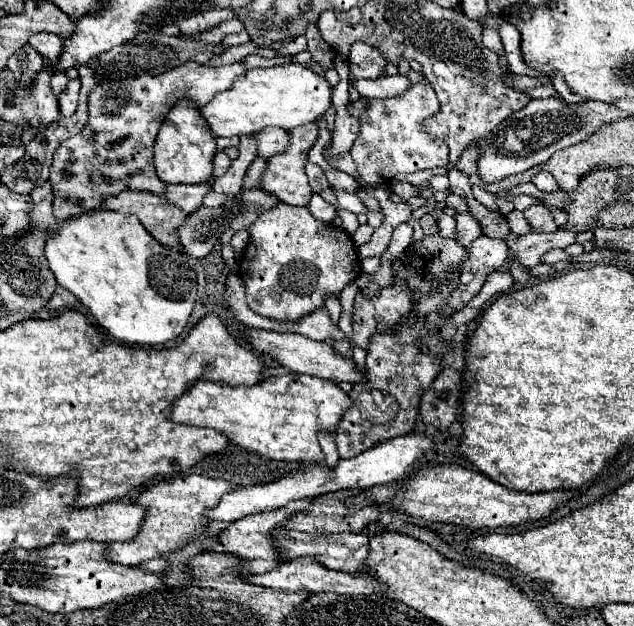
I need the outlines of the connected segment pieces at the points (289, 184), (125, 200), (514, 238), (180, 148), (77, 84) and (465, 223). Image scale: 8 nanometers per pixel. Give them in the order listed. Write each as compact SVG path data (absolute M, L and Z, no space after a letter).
M307 123L307 125L299 125L295 129L289 131L289 145L285 151L277 153L275 157L271 157L267 161L267 169L263 171L261 177L261 185L263 189L267 189L269 193L279 195L279 199L287 205L307 205L313 191L309 187L307 175L305 175L305 163L307 163L307 153L309 149L315 145L315 141L319 138L319 127L315 123Z
M121 191L119 195L107 195L101 201L101 209L133 213L155 241L167 247L179 247L179 241L175 241L175 225L183 221L185 213L159 195Z
M557 229L553 233L537 233L531 231L527 235L515 235L509 233L505 237L505 243L509 247L509 259L497 269L497 271L511 271L511 259L519 261L523 267L535 267L541 263L541 255L549 249L565 249L567 245L575 243L577 233L569 229Z
M185 101L175 105L163 121L155 141L155 169L163 183L207 183L213 177L213 157L217 153L215 137L201 121L199 109Z
M73 79L73 81L69 81L69 83L67 83L65 91L63 91L63 93L57 97L61 115L69 117L69 115L73 115L73 113L75 113L75 109L77 109L77 97L79 97L79 89L81 89L81 81L79 81L79 79Z
M457 213L455 215L455 223L457 223L457 237L455 237L455 241L461 243L465 249L469 249L469 245L481 235L479 223L469 213Z

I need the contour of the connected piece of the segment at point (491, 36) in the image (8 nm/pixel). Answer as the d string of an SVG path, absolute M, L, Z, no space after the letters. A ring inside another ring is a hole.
M485 29L483 31L483 45L489 47L491 51L499 53L501 55L501 65L507 67L507 57L505 57L505 51L503 51L503 43L499 39L499 33L495 29Z

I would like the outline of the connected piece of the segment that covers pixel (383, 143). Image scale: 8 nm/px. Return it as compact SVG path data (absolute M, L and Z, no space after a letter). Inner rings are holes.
M423 79L413 83L405 93L397 95L397 97L389 97L389 99L365 99L365 111L361 115L361 131L357 141L351 147L351 157L357 165L357 175L359 175L359 183L367 185L367 187L381 187L387 185L393 177L397 177L399 173L415 173L415 171L425 171L425 169L435 169L435 167L445 167L449 165L447 161L447 143L443 139L435 139L431 135L427 135L425 131L421 131L421 123L435 115L439 105L437 105L437 97L433 91L433 85Z

